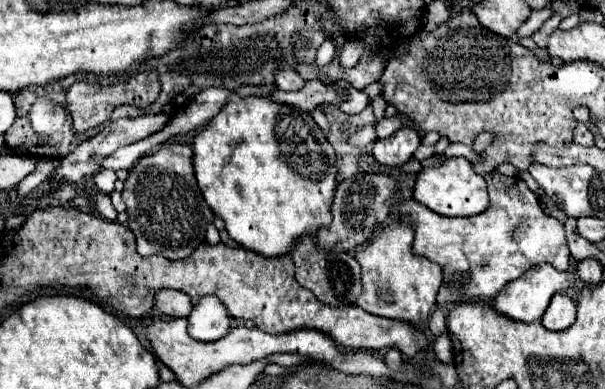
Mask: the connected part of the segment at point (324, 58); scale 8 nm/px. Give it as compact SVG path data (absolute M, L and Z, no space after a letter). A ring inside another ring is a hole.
M327 39L318 49L315 62L318 66L328 64L335 56L335 47L333 43Z

